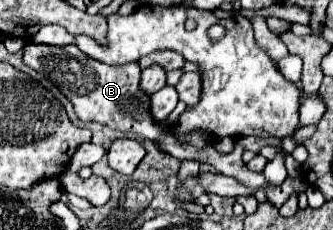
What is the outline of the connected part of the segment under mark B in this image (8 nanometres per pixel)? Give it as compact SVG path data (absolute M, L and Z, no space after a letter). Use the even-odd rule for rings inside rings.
M26 43L24 47L24 63L36 71L40 71L46 79L50 79L74 105L74 111L78 119L84 123L100 123L108 125L110 129L118 131L132 131L140 133L150 141L158 141L160 147L170 153L172 157L180 161L200 161L206 165L212 165L216 173L220 175L230 175L238 179L240 183L248 187L268 187L266 179L262 173L250 173L250 169L242 163L242 154L245 150L259 152L264 145L280 145L282 139L279 138L258 138L254 136L242 137L236 141L234 151L224 155L216 151L212 145L204 149L196 149L192 145L182 145L178 143L172 135L164 131L162 125L154 123L150 115L150 97L140 91L140 65L138 63L124 63L124 65L106 65L96 59L90 59L86 53L78 51L76 45L64 45L64 47L52 47L52 45L38 45L38 43Z

